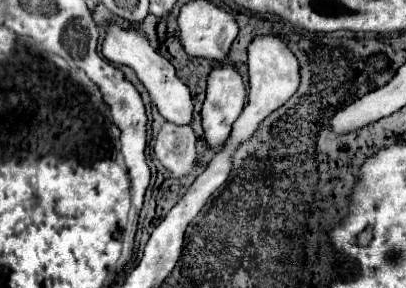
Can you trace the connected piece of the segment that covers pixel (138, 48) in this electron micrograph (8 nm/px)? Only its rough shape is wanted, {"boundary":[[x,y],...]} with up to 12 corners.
{"boundary":[[109,20],[101,54],[135,70],[159,114],[193,124],[193,98],[143,32]]}

